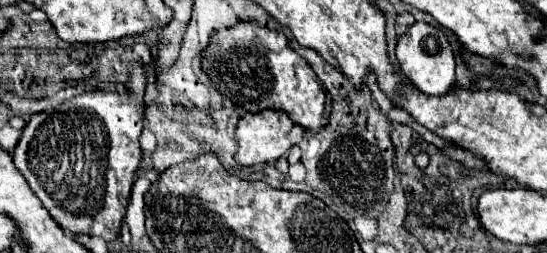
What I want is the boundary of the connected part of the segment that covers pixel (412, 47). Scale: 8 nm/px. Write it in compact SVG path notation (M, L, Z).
M414 22L406 30L406 34L398 38L396 58L400 64L406 62L406 76L424 94L442 96L454 86L454 52L440 26L432 26L428 22Z

